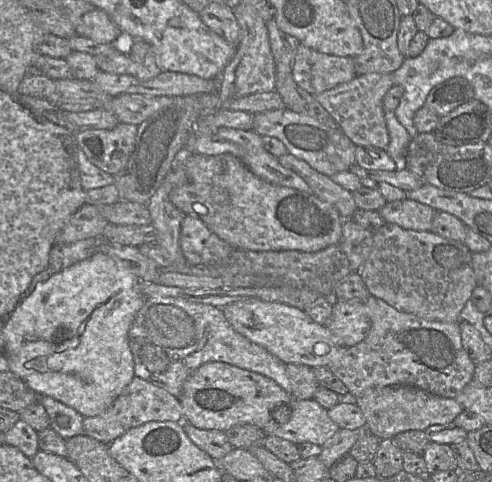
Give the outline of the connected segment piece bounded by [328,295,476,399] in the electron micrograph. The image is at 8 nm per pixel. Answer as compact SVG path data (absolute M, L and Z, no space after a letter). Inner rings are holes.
M370 295L364 300L371 320L369 334L351 347L340 347L328 368L354 396L365 390L385 386L413 386L436 396L456 398L473 379L476 364L471 360L461 342L461 331L457 322L429 321L413 314L400 312L380 298Z

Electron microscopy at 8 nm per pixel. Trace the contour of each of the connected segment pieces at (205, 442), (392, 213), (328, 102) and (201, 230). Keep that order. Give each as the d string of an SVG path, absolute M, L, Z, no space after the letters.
M183 423L183 428L189 439L215 461L220 461L234 449L225 431L199 429L189 423Z
M406 198L387 202L378 212L386 223L397 224L404 229L430 231L437 211L426 204Z
M368 73L317 94L315 98L356 146L374 146L385 150L390 138L383 97L393 85L392 73Z
M185 215L181 223L180 246L190 266L225 264L234 249L213 233L201 219L189 215Z

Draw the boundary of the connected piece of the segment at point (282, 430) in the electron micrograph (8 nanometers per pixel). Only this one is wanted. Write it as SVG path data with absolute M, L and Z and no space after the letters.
M313 398L294 399L289 421L279 424L271 420L263 430L266 435L277 436L296 445L308 442L323 446L339 429L329 417L328 410Z

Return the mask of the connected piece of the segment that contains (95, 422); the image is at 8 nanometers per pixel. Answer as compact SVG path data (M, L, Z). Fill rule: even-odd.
M135 376L104 413L95 417L84 417L83 435L109 445L129 429L152 421L183 422L180 400L154 384Z

